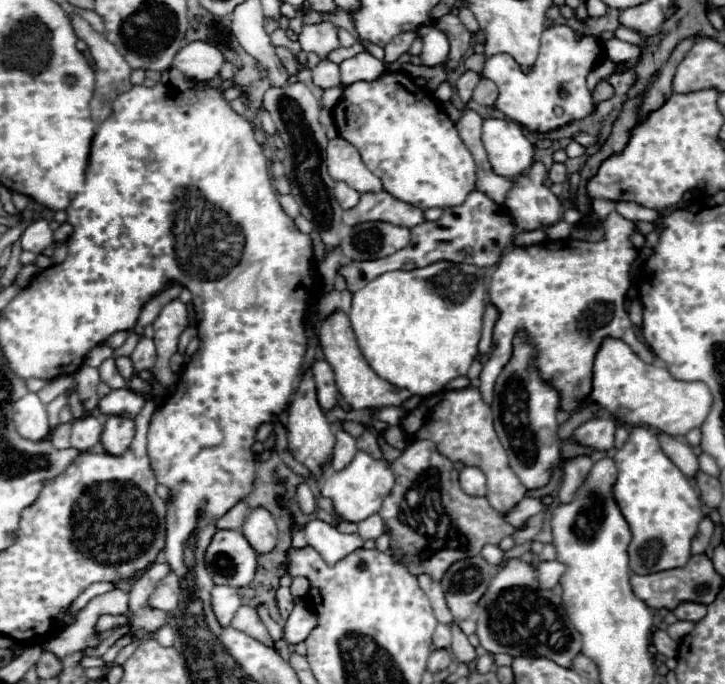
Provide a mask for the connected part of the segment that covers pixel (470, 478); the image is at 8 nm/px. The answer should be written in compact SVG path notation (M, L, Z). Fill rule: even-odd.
M463 468L459 472L459 484L469 496L485 496L485 474L479 468Z

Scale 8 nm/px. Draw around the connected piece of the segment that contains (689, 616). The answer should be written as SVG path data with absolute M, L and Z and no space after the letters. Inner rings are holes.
M681 602L673 614L679 618L679 620L693 620L693 622L699 622L699 618L703 618L703 614L707 614L707 608L699 602Z

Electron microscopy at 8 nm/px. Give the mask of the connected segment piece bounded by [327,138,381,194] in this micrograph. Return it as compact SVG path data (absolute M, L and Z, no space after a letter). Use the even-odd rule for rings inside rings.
M343 138L329 140L327 146L327 172L333 180L343 180L357 192L381 190L381 180L367 170L359 152Z

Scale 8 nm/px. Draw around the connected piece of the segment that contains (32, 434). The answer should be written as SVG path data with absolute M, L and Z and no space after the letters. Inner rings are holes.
M33 392L15 402L13 418L19 434L27 440L43 440L49 432L45 404Z

